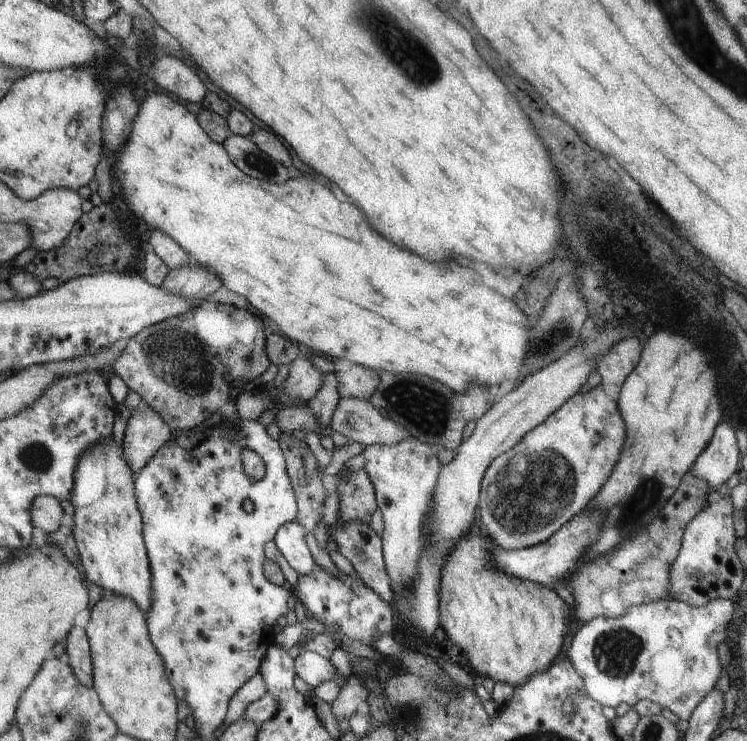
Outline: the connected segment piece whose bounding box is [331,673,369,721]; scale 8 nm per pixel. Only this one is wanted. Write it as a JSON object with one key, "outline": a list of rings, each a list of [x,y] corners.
{"outline":[[[352,674],[349,679],[341,686],[338,698],[331,703],[333,714],[339,721],[349,716],[356,710],[365,706],[368,698],[368,690],[356,674]]]}

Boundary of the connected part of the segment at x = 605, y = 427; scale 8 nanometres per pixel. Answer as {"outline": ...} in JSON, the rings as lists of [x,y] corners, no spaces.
{"outline":[[[597,385],[592,387],[589,392],[584,394],[577,393],[573,398],[569,398],[556,412],[553,412],[544,423],[533,428],[520,443],[515,444],[510,450],[498,455],[497,458],[490,463],[484,478],[481,480],[479,508],[482,528],[484,528],[486,532],[489,532],[488,535],[492,538],[494,544],[500,545],[502,548],[508,550],[518,550],[544,543],[545,540],[548,540],[552,535],[556,534],[560,528],[564,527],[574,515],[577,515],[580,511],[584,511],[590,502],[598,496],[601,492],[601,488],[605,486],[610,476],[612,476],[612,472],[619,462],[619,457],[622,456],[623,447],[626,443],[626,434],[627,428],[625,420],[619,412],[619,406],[616,401],[606,395],[606,392],[602,389],[602,385]]]}

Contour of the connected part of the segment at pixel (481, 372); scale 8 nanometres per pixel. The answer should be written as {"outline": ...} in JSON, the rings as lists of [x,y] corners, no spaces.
{"outline":[[[151,93],[140,104],[138,114],[134,117],[133,127],[128,140],[124,143],[121,151],[116,154],[116,176],[121,182],[122,193],[125,195],[125,202],[135,216],[144,220],[150,228],[163,232],[181,245],[196,265],[209,268],[230,292],[236,292],[240,296],[245,296],[251,308],[259,314],[265,314],[278,324],[285,336],[294,342],[302,342],[308,348],[314,348],[322,354],[328,354],[332,360],[346,358],[356,365],[362,365],[372,370],[392,374],[402,374],[402,372],[414,372],[414,374],[424,374],[434,380],[442,380],[442,384],[450,384],[454,392],[464,392],[468,382],[478,382],[484,386],[498,387],[504,380],[516,380],[520,376],[520,369],[523,365],[526,349],[529,345],[528,336],[532,328],[528,326],[526,316],[522,310],[511,299],[506,302],[504,296],[498,292],[492,292],[490,288],[484,286],[482,278],[476,276],[472,268],[460,266],[456,260],[450,260],[448,264],[438,264],[424,260],[422,256],[404,250],[390,240],[386,240],[382,234],[372,230],[366,222],[366,216],[358,206],[352,202],[340,202],[330,188],[320,186],[318,194],[318,184],[302,182],[296,178],[290,178],[284,184],[270,184],[262,180],[254,180],[240,172],[230,160],[232,157],[226,152],[223,145],[214,141],[209,133],[198,124],[195,114],[190,114],[180,102],[174,102],[170,95],[165,93]]]}

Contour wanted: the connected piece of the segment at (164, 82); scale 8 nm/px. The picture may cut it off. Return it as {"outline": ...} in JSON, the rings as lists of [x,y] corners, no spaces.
{"outline":[[[159,54],[154,60],[154,80],[160,89],[176,94],[180,100],[201,103],[206,96],[206,86],[196,72],[182,60]]]}

